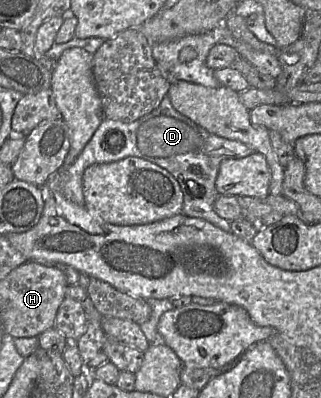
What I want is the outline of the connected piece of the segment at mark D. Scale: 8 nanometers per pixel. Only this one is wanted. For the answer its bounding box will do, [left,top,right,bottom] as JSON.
[63,95,255,233]

